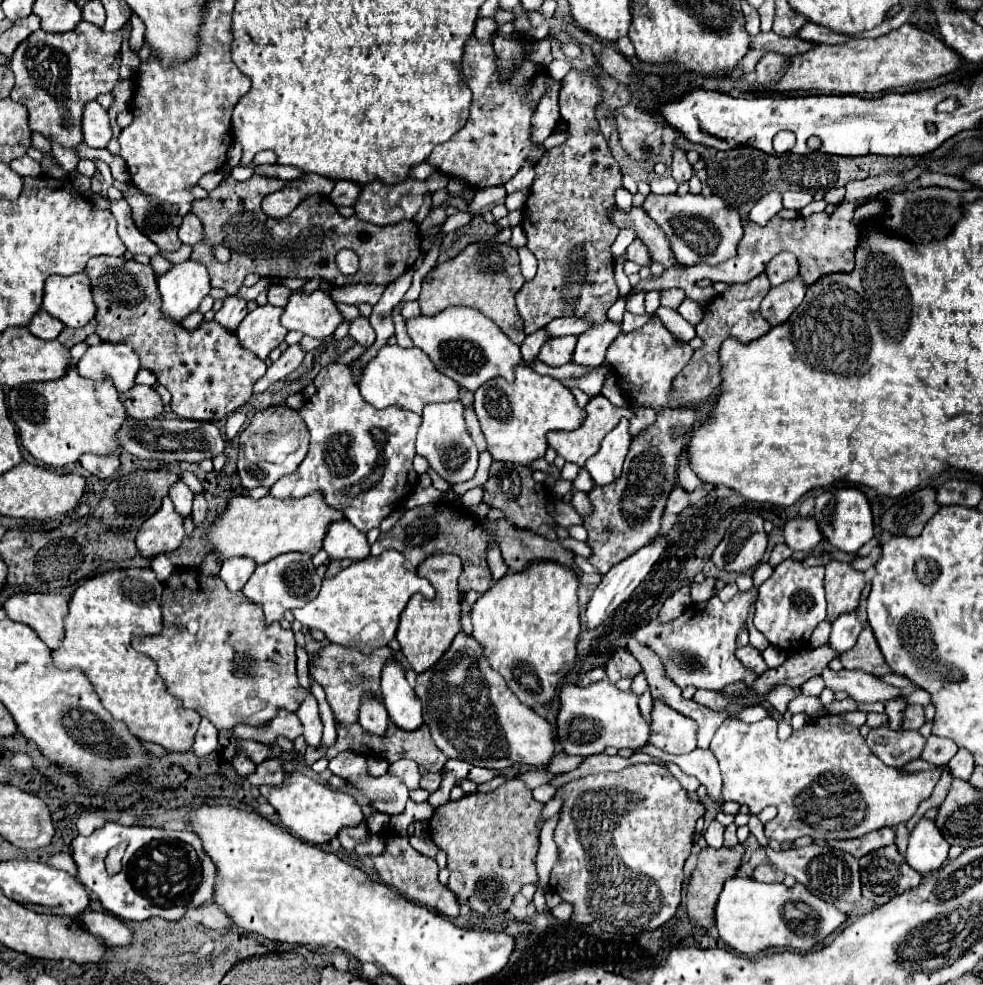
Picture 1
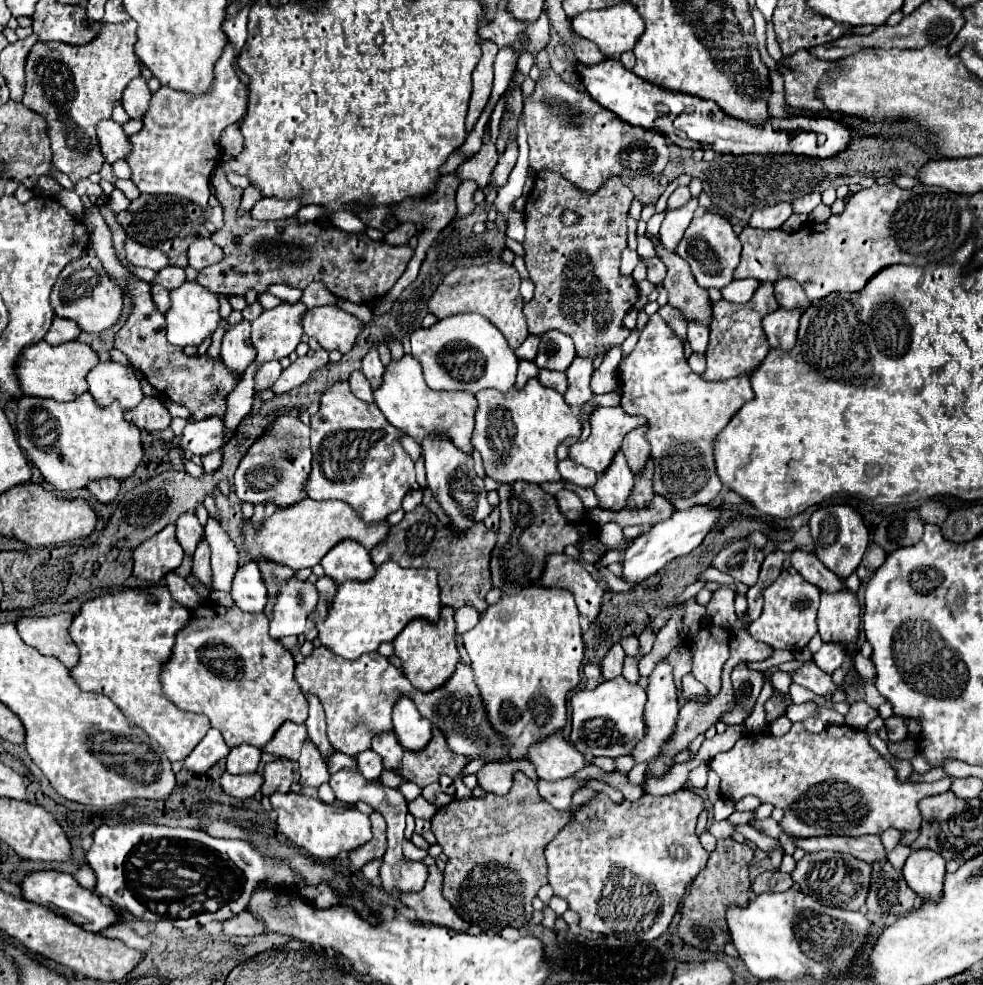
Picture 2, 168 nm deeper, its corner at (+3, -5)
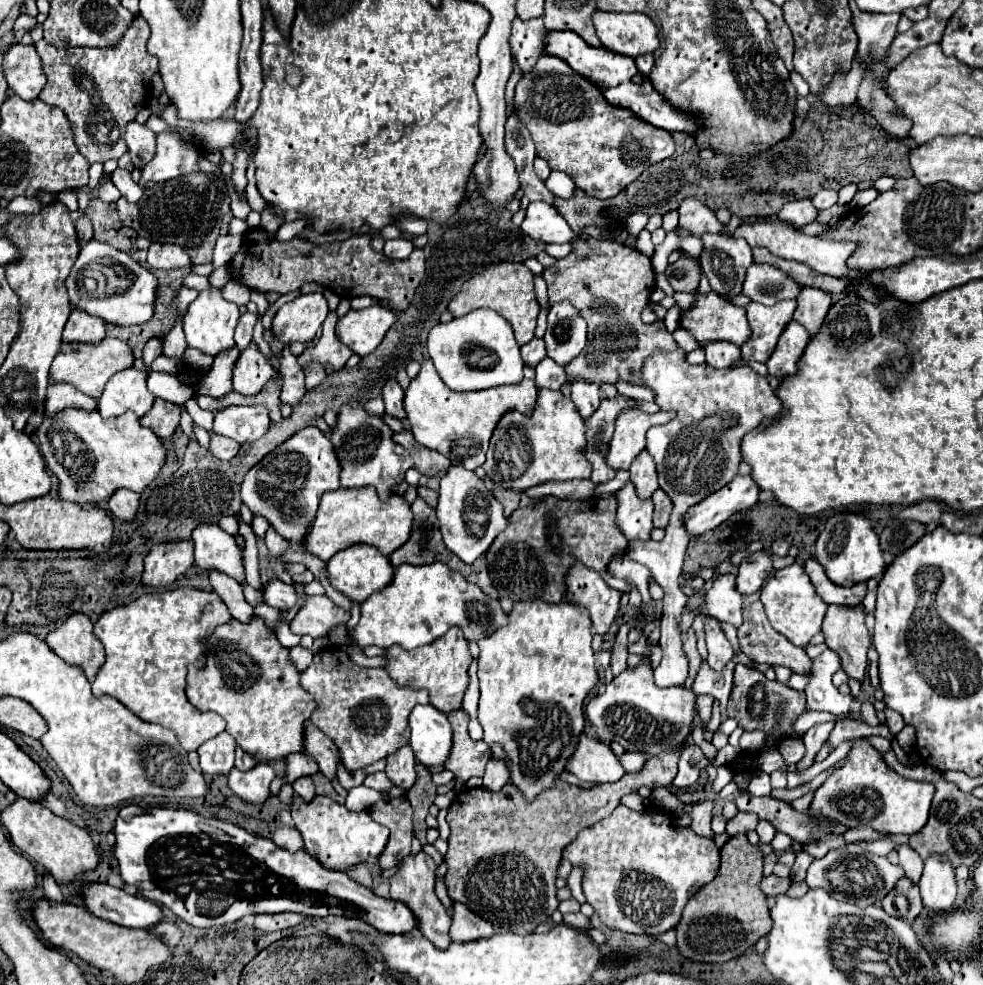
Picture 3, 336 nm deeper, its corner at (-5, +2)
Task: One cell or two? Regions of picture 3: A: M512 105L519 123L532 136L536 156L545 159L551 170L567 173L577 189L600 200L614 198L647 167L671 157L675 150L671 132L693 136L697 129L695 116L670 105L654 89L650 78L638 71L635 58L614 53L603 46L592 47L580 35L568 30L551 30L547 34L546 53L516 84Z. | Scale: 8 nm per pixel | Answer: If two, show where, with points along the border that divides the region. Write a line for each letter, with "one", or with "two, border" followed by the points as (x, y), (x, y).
A: two, border (545, 53), (561, 58), (588, 78), (612, 104), (624, 106), (654, 126), (670, 132)

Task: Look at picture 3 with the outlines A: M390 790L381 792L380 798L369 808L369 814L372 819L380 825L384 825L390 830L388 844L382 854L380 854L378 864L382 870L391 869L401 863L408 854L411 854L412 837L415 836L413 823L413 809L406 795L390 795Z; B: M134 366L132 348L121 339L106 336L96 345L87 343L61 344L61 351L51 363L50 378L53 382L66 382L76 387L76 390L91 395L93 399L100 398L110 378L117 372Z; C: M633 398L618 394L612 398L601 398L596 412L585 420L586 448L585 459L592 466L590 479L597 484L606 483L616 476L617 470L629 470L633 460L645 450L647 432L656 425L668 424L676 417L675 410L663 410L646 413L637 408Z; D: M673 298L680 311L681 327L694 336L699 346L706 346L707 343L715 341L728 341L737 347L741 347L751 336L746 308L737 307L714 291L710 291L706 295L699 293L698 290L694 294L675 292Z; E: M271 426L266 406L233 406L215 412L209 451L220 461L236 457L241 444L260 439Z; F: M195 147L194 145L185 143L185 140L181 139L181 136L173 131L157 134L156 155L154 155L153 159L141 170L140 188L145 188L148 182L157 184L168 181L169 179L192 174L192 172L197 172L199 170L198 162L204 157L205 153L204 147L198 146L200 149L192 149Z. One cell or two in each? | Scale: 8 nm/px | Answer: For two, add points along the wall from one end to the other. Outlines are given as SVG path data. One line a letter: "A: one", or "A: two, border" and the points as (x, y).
A: one
B: one
C: two, border (636, 408), (625, 408), (614, 422), (614, 429), (608, 444), (605, 461), (616, 470)
D: two, border (692, 295), (695, 297), (692, 307), (681, 316)
E: two, border (211, 433), (224, 434), (240, 444)
F: one

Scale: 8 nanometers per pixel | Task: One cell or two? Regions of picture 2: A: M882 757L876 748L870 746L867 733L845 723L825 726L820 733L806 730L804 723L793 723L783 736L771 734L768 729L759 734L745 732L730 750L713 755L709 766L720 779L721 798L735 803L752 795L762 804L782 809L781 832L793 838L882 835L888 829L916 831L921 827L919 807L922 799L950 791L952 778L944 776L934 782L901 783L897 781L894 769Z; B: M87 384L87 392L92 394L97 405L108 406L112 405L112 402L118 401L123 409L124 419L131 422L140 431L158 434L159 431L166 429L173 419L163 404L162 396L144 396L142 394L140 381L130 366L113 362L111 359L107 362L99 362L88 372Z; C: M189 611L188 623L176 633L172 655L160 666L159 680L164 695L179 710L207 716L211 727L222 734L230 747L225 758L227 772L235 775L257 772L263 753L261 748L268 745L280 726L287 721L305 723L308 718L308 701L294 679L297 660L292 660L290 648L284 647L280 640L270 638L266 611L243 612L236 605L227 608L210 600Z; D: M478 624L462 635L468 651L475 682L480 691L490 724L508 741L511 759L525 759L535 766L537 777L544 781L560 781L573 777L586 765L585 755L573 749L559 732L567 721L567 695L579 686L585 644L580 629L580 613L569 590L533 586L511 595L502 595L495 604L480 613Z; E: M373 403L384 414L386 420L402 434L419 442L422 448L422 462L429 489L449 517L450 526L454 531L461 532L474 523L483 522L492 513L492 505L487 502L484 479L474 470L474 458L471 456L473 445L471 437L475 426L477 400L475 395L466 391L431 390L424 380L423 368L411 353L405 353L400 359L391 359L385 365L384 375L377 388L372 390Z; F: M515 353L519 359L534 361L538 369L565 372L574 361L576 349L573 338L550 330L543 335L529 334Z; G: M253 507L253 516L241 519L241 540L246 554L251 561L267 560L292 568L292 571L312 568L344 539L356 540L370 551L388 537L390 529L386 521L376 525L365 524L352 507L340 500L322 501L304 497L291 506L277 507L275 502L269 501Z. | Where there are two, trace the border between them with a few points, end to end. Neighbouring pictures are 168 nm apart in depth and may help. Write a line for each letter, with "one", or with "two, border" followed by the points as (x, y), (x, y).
A: one
B: two, border (144, 396), (133, 407), (123, 411)
C: two, border (260, 748), (249, 743), (240, 743), (230, 749)
D: two, border (558, 732), (551, 733), (542, 740), (535, 741), (527, 749), (525, 758)
E: two, border (419, 442), (432, 430), (439, 430), (445, 433), (458, 447), (470, 454)
F: two, border (543, 335), (537, 345), (534, 360)
G: two, border (277, 507), (258, 524), (251, 518)

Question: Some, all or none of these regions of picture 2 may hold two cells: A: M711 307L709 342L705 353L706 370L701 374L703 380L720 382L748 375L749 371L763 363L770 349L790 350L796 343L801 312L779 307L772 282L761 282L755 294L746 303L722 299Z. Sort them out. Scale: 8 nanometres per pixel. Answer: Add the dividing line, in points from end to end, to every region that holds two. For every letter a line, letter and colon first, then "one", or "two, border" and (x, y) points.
A: two, border (778, 306), (776, 309), (766, 313), (760, 320), (770, 348)

